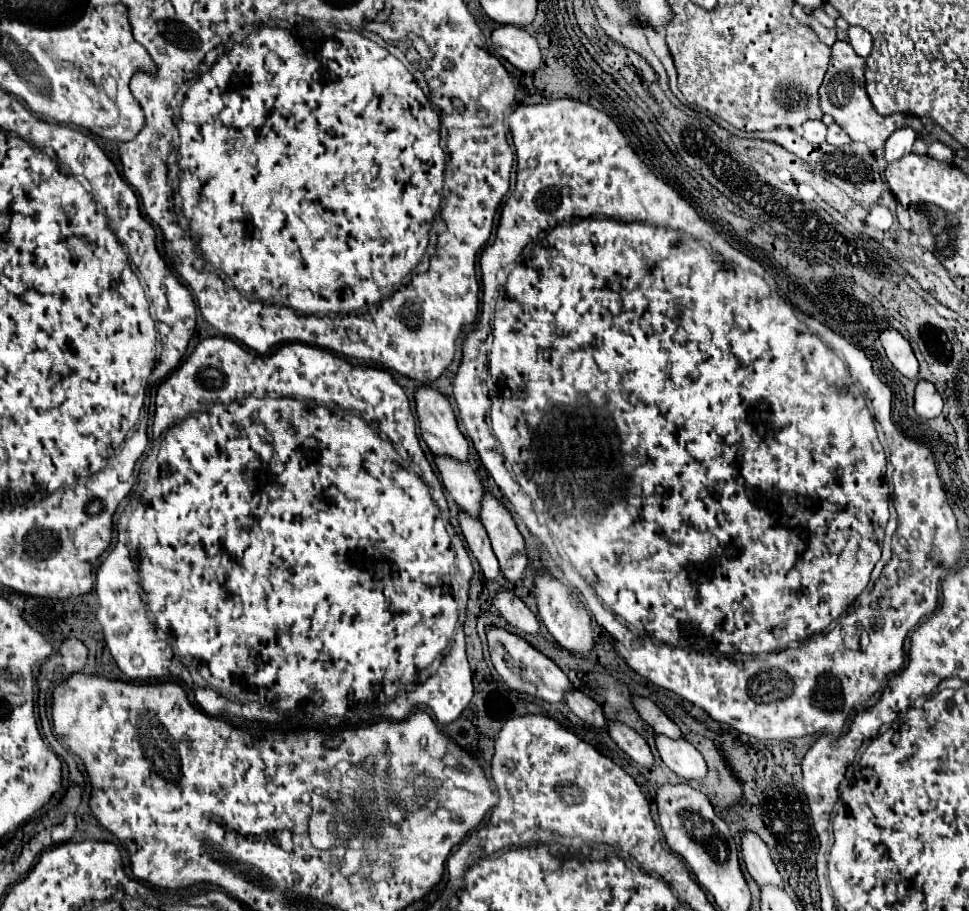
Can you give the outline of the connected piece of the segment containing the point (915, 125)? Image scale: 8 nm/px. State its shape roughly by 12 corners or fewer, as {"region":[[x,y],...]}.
{"region":[[832,45],[820,109],[870,151],[918,117],[874,111],[864,59]]}

